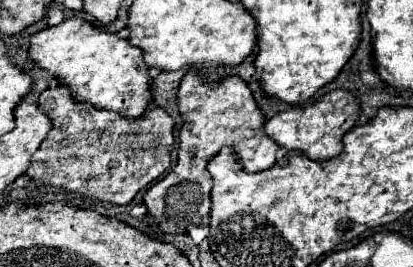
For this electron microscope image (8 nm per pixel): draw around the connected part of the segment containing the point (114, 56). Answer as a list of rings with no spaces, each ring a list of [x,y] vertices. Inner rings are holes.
[[[68,18],[58,26],[44,28],[42,32],[30,38],[30,58],[44,70],[52,72],[62,80],[80,102],[90,102],[100,110],[114,110],[128,118],[140,118],[152,100],[152,78],[148,76],[148,66],[142,60],[142,50],[132,46],[128,40],[118,38],[116,34],[92,26],[84,18]]]

